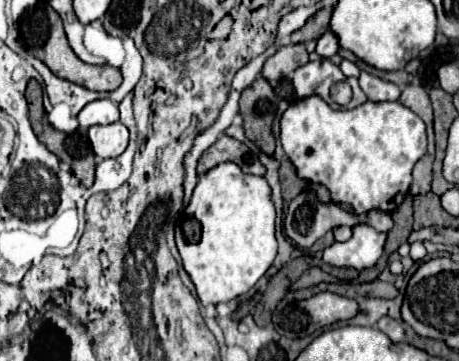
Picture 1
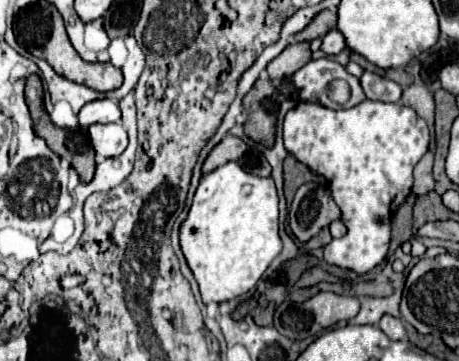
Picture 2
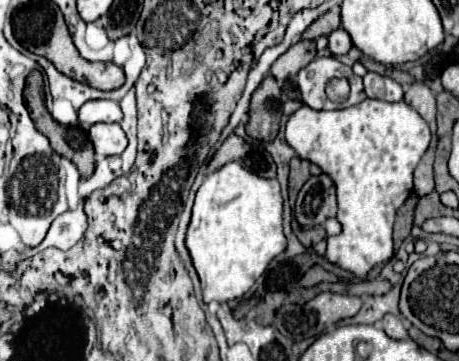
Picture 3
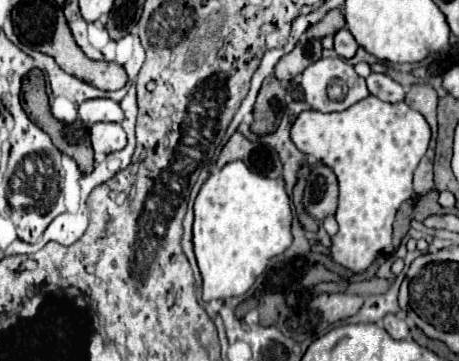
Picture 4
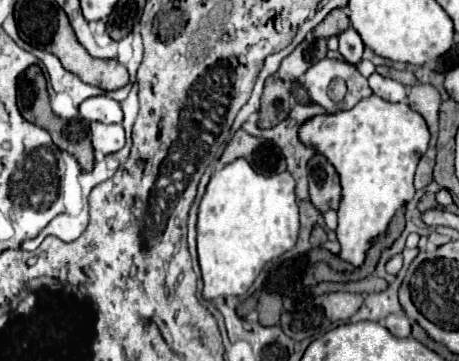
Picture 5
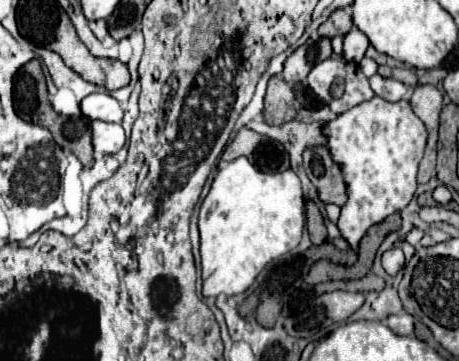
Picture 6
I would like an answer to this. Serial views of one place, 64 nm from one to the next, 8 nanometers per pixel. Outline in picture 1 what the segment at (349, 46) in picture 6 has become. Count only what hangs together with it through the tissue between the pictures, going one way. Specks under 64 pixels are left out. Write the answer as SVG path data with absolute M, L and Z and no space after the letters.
M328 30L328 32L324 32L320 38L318 38L318 42L316 42L316 52L322 56L322 58L330 58L330 56L334 56L336 52L338 52L338 40L336 40L336 36Z

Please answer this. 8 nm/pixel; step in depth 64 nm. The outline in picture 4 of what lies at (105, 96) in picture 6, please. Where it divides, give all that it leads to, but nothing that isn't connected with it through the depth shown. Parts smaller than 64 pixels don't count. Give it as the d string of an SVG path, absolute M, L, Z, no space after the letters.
M98 98L98 100L86 100L80 104L78 114L86 126L94 122L122 122L124 112L118 102L110 98Z

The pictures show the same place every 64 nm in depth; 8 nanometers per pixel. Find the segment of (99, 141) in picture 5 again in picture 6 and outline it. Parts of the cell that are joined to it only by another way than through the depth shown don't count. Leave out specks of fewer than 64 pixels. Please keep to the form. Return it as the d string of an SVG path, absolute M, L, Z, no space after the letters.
M92 122L92 142L94 150L102 154L116 154L124 146L124 130L120 124Z

